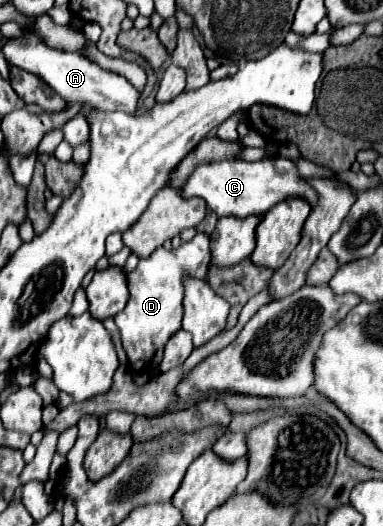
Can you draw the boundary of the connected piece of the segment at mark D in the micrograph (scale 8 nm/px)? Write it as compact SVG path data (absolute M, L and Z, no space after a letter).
M196 233L188 243L182 243L178 249L166 251L158 247L150 257L140 259L138 267L128 275L130 299L126 307L114 317L114 323L122 335L122 347L128 355L128 363L136 373L150 373L158 367L162 351L172 333L182 327L182 275L190 273L194 277L206 279L210 265L210 235Z

